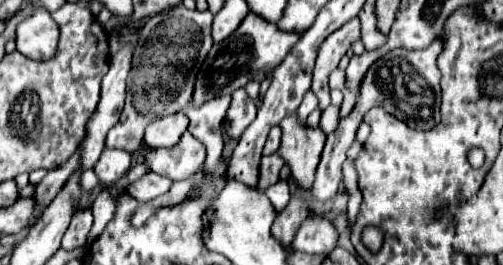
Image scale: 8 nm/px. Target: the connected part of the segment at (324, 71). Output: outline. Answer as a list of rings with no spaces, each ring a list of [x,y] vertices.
[[[353,17],[347,21],[341,29],[331,33],[317,51],[317,63],[313,69],[313,93],[319,99],[319,109],[329,107],[329,85],[327,77],[333,69],[337,69],[343,55],[347,55],[349,49],[353,49],[353,43],[361,39],[361,21],[359,17]]]

